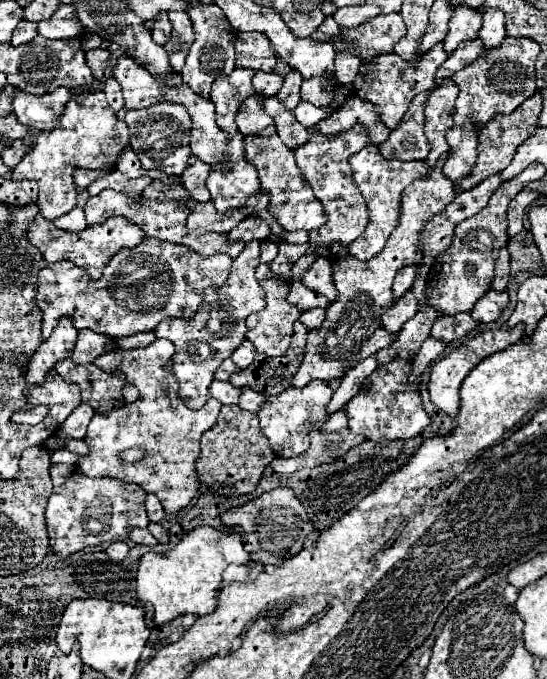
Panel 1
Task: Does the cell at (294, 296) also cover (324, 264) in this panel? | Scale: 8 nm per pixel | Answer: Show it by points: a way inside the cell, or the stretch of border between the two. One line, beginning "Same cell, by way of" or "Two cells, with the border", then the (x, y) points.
Two cells, with the border (300, 280), (305, 283), (307, 288), (326, 296), (332, 301)

